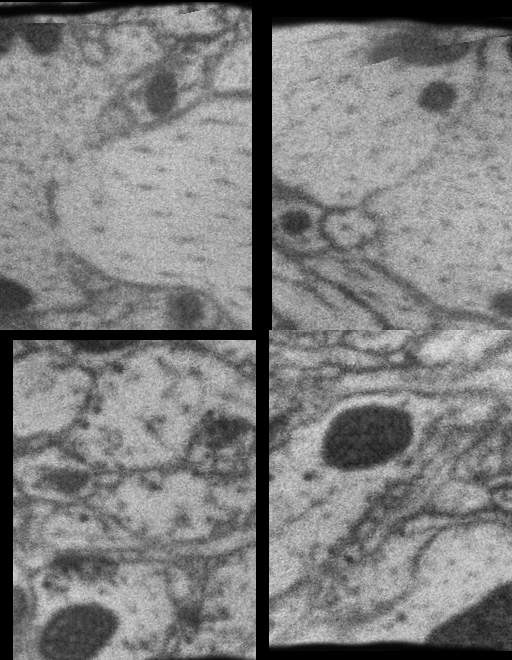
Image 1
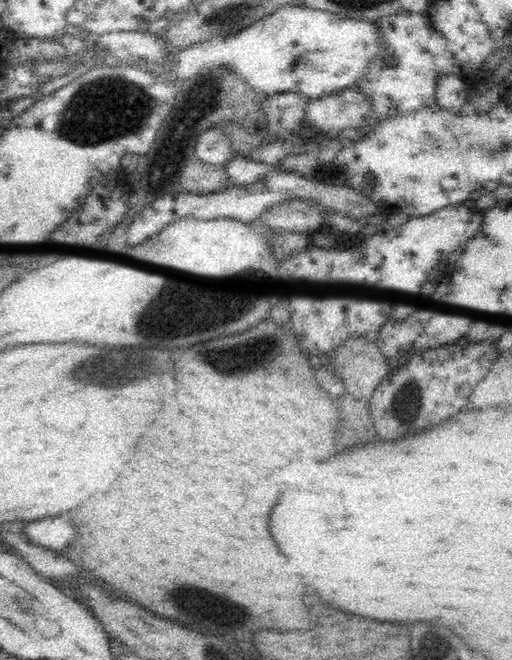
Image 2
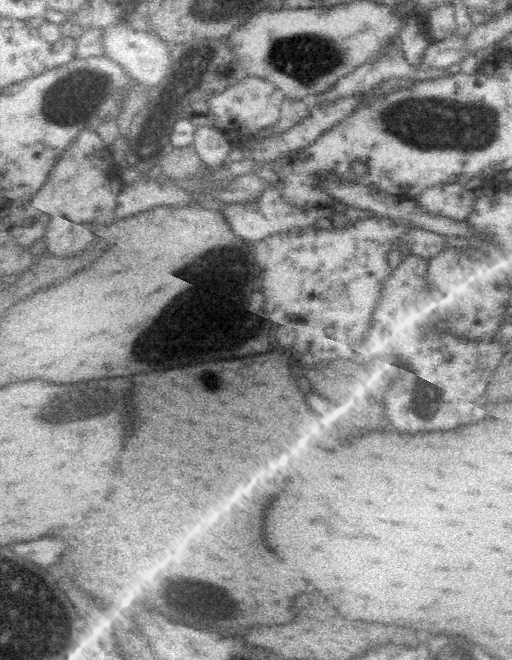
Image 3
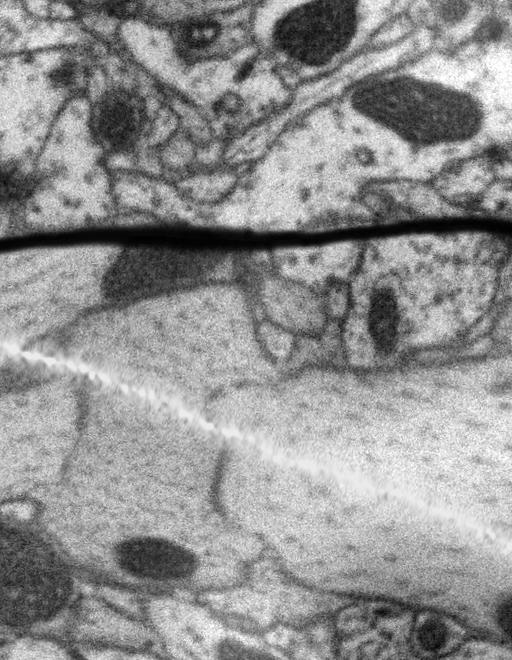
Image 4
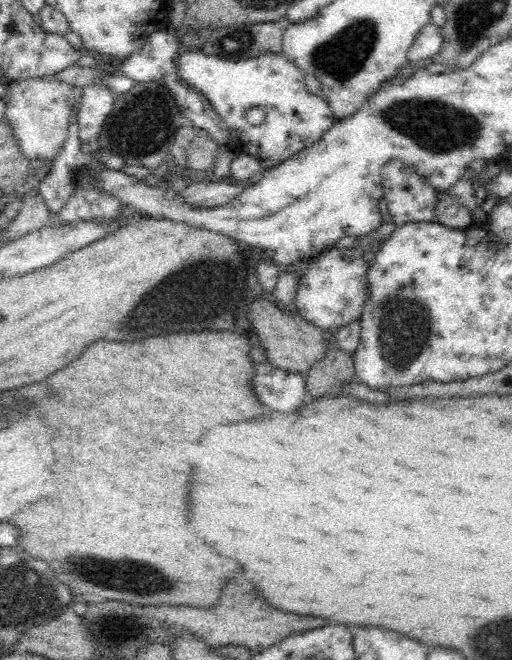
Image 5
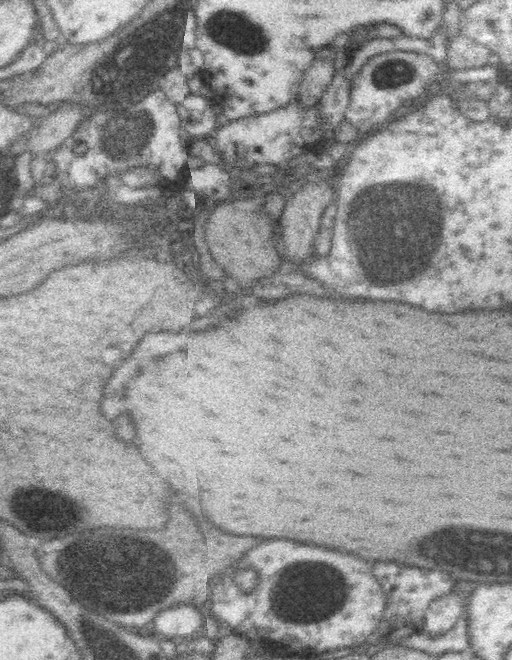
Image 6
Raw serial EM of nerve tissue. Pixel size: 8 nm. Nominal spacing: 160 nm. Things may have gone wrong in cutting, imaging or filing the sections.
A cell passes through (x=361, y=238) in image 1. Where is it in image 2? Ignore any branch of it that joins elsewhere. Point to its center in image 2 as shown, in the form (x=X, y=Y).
(x=54, y=534)

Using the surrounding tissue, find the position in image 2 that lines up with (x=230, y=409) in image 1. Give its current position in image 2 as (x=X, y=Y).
(x=488, y=73)

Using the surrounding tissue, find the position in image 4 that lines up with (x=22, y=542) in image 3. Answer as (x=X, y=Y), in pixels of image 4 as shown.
(x=14, y=506)

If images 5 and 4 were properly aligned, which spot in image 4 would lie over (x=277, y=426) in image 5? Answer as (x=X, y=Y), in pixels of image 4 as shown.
(x=258, y=379)

